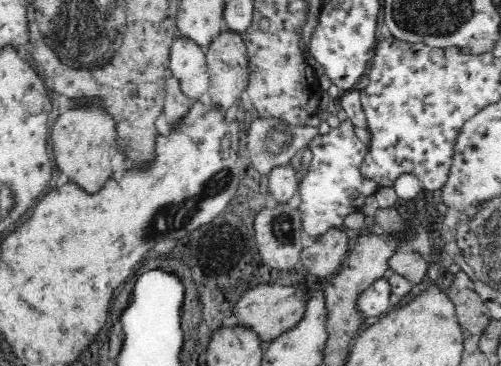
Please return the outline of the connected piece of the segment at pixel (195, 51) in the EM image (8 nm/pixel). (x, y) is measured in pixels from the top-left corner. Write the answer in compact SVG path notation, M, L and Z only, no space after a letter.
M179 36L170 47L168 71L173 74L181 86L181 91L192 101L210 86L205 49L189 38Z

